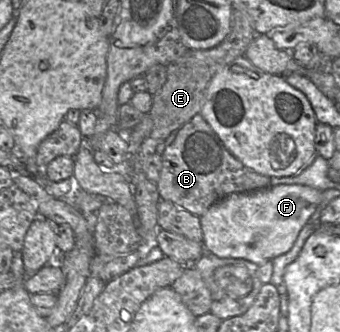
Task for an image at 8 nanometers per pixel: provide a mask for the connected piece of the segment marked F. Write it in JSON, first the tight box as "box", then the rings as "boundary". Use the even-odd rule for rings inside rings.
{"box":[200,184,321,266],"boundary":[[[281,184],[248,193],[230,194],[209,207],[200,217],[203,245],[208,253],[220,258],[242,258],[260,266],[291,250],[299,232],[320,202],[321,191],[300,184]]]}

